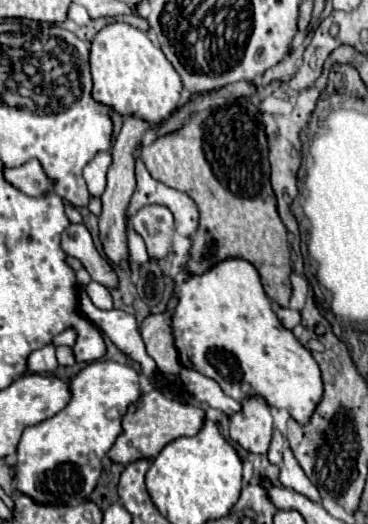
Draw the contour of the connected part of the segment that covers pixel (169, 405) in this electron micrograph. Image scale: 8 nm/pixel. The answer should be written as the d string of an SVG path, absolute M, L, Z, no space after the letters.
M152 390L148 394L144 394L138 402L134 402L128 412L122 418L122 428L124 432L118 436L116 444L110 448L108 458L116 464L128 464L128 462L136 462L136 458L156 458L160 454L160 450L180 438L180 436L194 436L202 424L204 424L204 416L206 412L200 406L192 406L192 404L182 404L176 402L168 396L164 396L160 390Z

